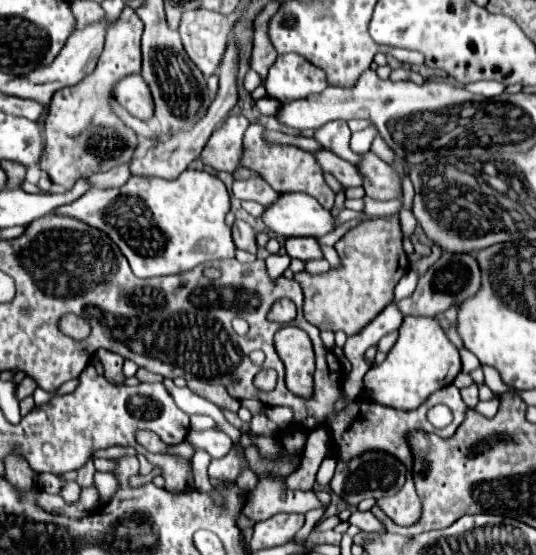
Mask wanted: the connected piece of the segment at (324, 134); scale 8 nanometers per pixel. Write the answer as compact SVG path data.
M334 120L326 126L322 126L316 136L314 136L326 150L334 152L336 156L357 165L361 161L361 156L350 150L349 138L350 128L344 120Z

